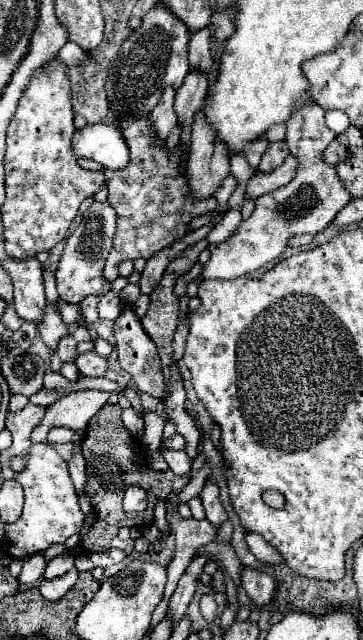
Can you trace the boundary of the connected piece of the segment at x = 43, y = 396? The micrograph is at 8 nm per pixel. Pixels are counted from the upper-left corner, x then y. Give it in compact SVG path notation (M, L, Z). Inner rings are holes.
M41 389L41 391L39 391L39 393L35 393L29 401L31 401L31 403L35 403L35 405L49 407L49 405L53 405L59 397L61 397L59 393L53 393L53 391L45 391L45 389Z

